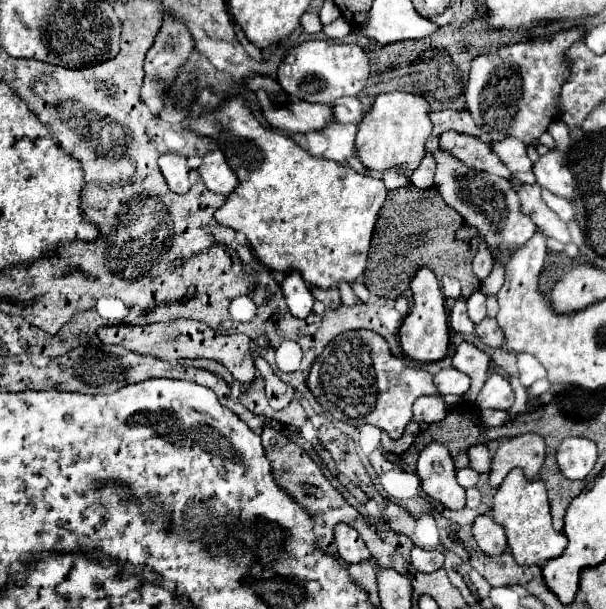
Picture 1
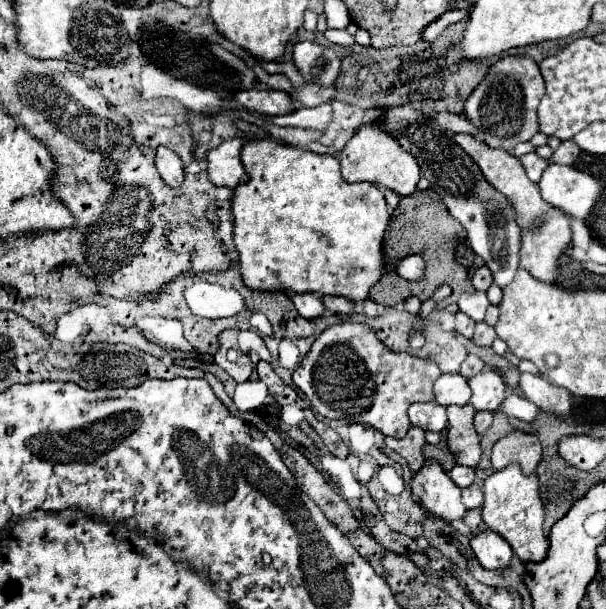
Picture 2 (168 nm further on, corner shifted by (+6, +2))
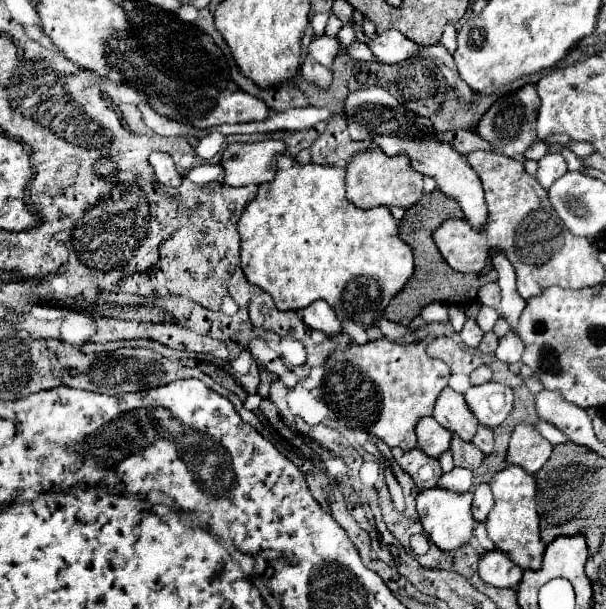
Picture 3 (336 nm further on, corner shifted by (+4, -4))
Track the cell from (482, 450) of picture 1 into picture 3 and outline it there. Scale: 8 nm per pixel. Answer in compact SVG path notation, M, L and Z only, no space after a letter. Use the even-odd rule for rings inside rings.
M452 434L450 452L454 456L454 466L468 468L468 470L476 470L484 458L480 448L476 448L472 442L464 442L462 438L458 438L458 434Z

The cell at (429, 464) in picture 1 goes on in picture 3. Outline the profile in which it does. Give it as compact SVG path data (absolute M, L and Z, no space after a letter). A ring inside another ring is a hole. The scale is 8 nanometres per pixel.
M438 486L420 490L420 494L416 498L416 508L418 508L420 522L424 526L424 532L440 550L454 550L468 542L468 538L474 530L474 518L472 518L470 506L472 506L472 492L460 494L460 492L438 488Z

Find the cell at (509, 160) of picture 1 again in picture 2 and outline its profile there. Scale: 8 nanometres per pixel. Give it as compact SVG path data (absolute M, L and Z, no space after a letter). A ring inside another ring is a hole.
M536 152L526 154L524 158L520 158L520 162L522 162L522 166L526 168L528 178L530 178L530 180L534 180L534 182L538 182L538 180L540 180L540 176L542 176L542 172L544 172L544 168L548 168L548 166L550 166L550 162L548 162L548 160L544 160L544 158L540 158Z

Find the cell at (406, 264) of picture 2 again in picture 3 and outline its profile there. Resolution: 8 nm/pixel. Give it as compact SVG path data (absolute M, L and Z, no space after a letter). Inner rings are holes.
M278 154L276 162L278 162L278 176L268 184L260 184L256 198L244 208L244 212L238 220L238 234L240 234L240 248L242 248L240 260L242 260L242 270L248 278L248 282L254 284L254 286L260 286L264 292L268 292L274 298L274 304L276 304L278 310L298 310L298 308L306 308L314 300L324 300L324 302L330 302L330 306L336 310L340 320L352 320L352 322L364 324L364 326L374 324L374 320L382 316L382 292L402 290L404 284L408 282L408 278L414 272L412 250L400 240L398 222L392 218L390 208L388 206L376 206L376 208L364 210L364 208L358 208L352 202L348 202L346 196L344 196L344 168L322 166L322 164L302 166L290 154Z

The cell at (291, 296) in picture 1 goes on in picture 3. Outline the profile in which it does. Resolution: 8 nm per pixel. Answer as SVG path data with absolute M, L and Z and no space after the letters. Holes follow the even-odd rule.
M320 300L312 302L310 306L302 310L302 320L308 328L320 330L326 336L334 336L340 332L340 320L336 318L334 310L326 302L320 302Z

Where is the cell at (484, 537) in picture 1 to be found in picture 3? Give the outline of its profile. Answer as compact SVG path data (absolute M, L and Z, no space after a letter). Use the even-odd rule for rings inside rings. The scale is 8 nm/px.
M500 550L486 552L480 558L478 572L484 582L498 588L512 588L512 586L518 586L518 582L522 580L522 568L516 566L512 558Z

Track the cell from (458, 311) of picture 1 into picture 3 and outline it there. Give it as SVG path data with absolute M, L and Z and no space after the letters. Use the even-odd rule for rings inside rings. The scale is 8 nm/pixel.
M468 318L466 324L464 324L464 328L462 328L462 332L460 332L460 338L462 338L462 342L464 342L466 346L476 348L478 342L480 342L480 338L482 338L482 334L484 334L484 332L478 328L476 320Z

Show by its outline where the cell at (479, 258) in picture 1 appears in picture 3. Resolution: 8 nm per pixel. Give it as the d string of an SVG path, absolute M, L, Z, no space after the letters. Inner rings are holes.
M496 282L484 284L478 290L478 302L486 304L486 306L492 306L492 308L498 308L498 304L500 304L500 286Z

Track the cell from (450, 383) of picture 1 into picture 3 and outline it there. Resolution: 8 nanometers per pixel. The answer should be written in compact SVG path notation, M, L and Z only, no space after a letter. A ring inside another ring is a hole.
M444 388L440 392L434 408L434 418L466 442L474 438L478 428L478 418L474 416L474 412L470 412L464 396L460 392L454 392L452 388Z

